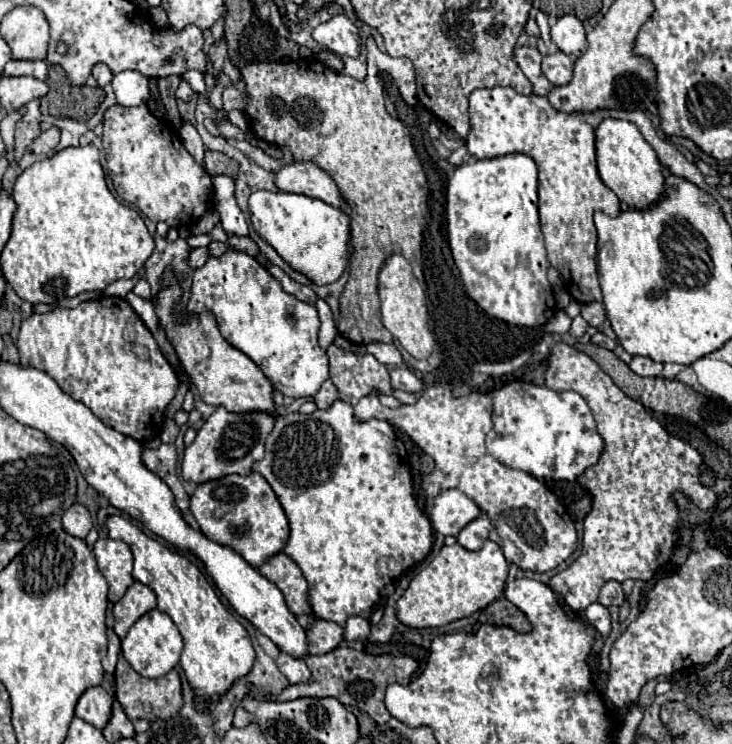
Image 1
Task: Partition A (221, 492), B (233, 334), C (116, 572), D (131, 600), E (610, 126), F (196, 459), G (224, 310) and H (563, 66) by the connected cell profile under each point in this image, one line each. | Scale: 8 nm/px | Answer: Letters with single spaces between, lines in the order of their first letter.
A
B G
C
D
E
F
H

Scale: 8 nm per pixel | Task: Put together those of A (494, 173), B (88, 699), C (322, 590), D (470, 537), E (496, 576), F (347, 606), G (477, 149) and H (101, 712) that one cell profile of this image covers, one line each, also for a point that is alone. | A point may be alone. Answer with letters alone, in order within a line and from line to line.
A
B H
C F
D
E
G

